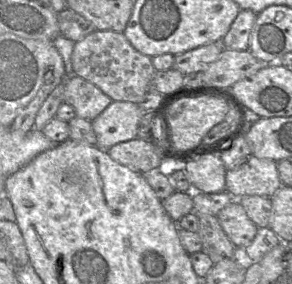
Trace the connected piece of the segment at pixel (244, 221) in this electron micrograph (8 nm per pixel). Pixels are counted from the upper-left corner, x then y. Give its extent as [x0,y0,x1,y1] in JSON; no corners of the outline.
[216,199,258,248]

